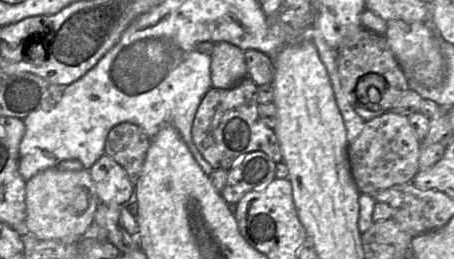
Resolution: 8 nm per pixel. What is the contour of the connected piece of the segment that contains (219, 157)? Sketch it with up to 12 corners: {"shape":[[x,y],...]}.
{"shape":[[258,85],[212,87],[192,138],[215,169],[248,153],[283,161]]}

